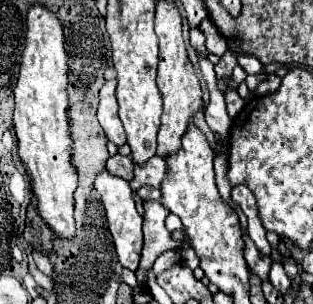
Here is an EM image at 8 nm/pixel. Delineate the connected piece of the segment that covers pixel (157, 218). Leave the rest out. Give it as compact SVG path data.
M143 202L145 208L145 224L143 224L143 232L145 232L145 246L143 246L143 254L141 254L141 264L137 268L137 282L139 286L147 288L147 270L151 270L151 266L155 264L157 256L163 254L169 248L181 246L181 242L175 242L171 238L171 234L165 228L165 218L167 218L167 210L163 208L161 202Z

